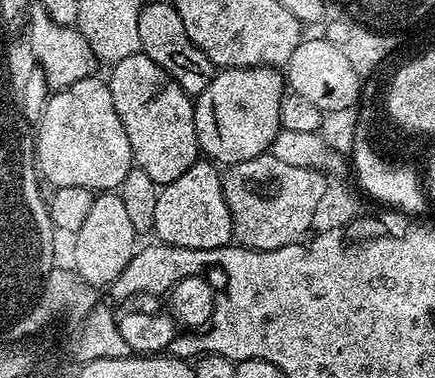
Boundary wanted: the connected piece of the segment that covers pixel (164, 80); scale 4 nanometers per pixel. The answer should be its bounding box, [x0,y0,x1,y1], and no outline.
[107,51,201,187]

